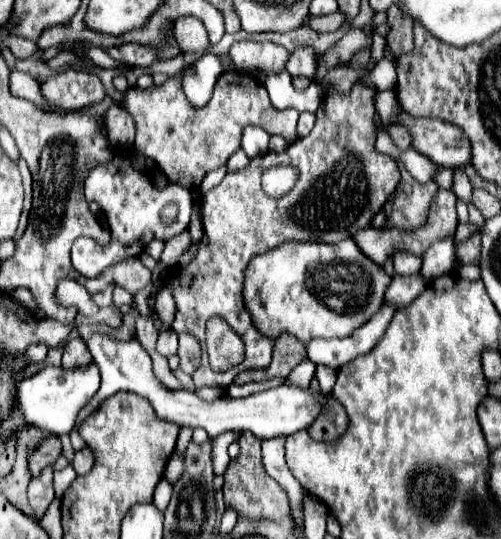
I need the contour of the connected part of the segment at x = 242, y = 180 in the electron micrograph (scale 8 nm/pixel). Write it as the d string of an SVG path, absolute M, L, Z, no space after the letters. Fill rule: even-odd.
M359 81L349 93L325 93L317 109L313 131L293 141L285 151L267 151L251 159L249 167L239 173L227 173L225 179L201 199L204 235L209 243L199 243L197 263L185 269L175 269L167 277L167 287L175 299L175 317L171 321L175 333L191 333L203 345L199 369L193 373L197 387L231 385L235 373L243 369L263 369L271 363L273 341L253 329L251 317L243 305L243 269L253 255L265 253L285 241L305 239L321 243L339 243L355 235L361 227L371 225L373 215L383 207L389 195L399 185L397 163L383 153L375 153L375 123L373 123L373 87L363 87ZM291 165L299 167L299 177L283 197L269 197L261 187L261 175L267 167ZM307 219L307 229L303 221ZM189 277L189 281L187 281ZM187 281L187 283L185 283ZM209 317L221 317L243 339L245 359L237 367L215 373L205 349L205 323Z

